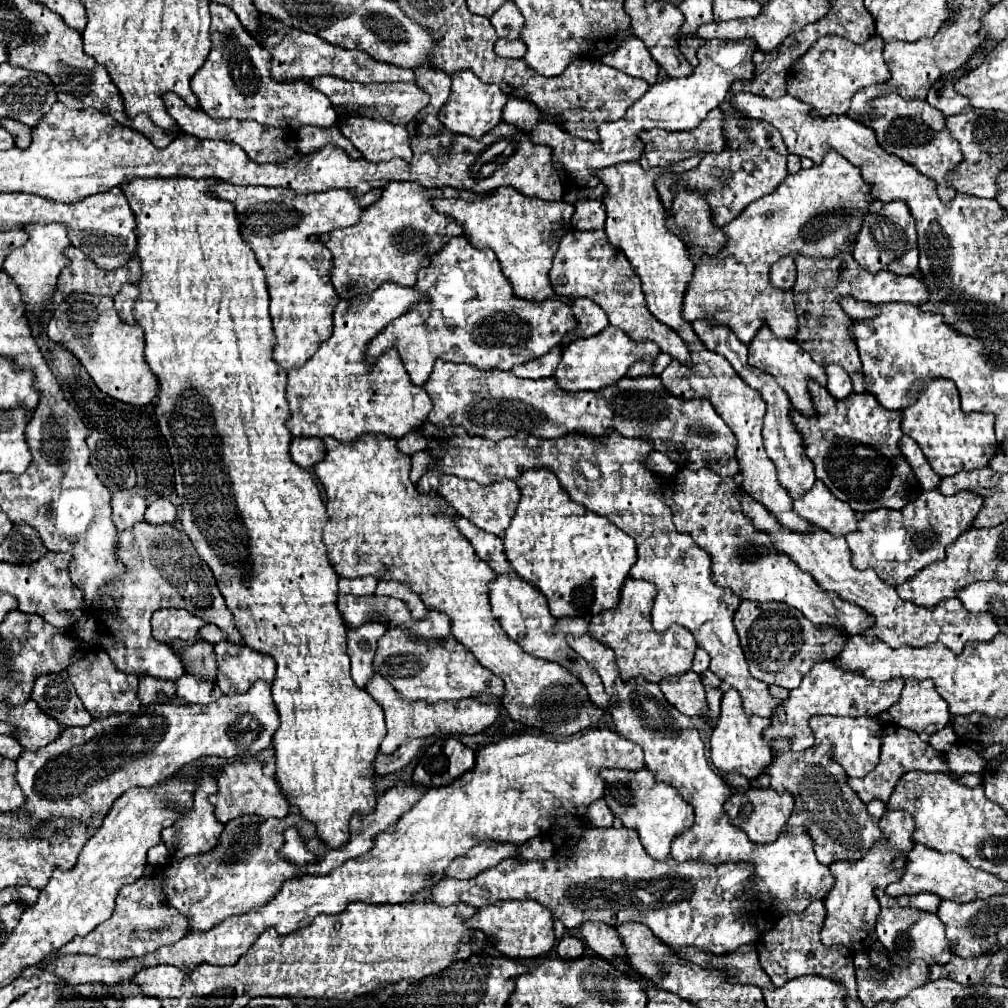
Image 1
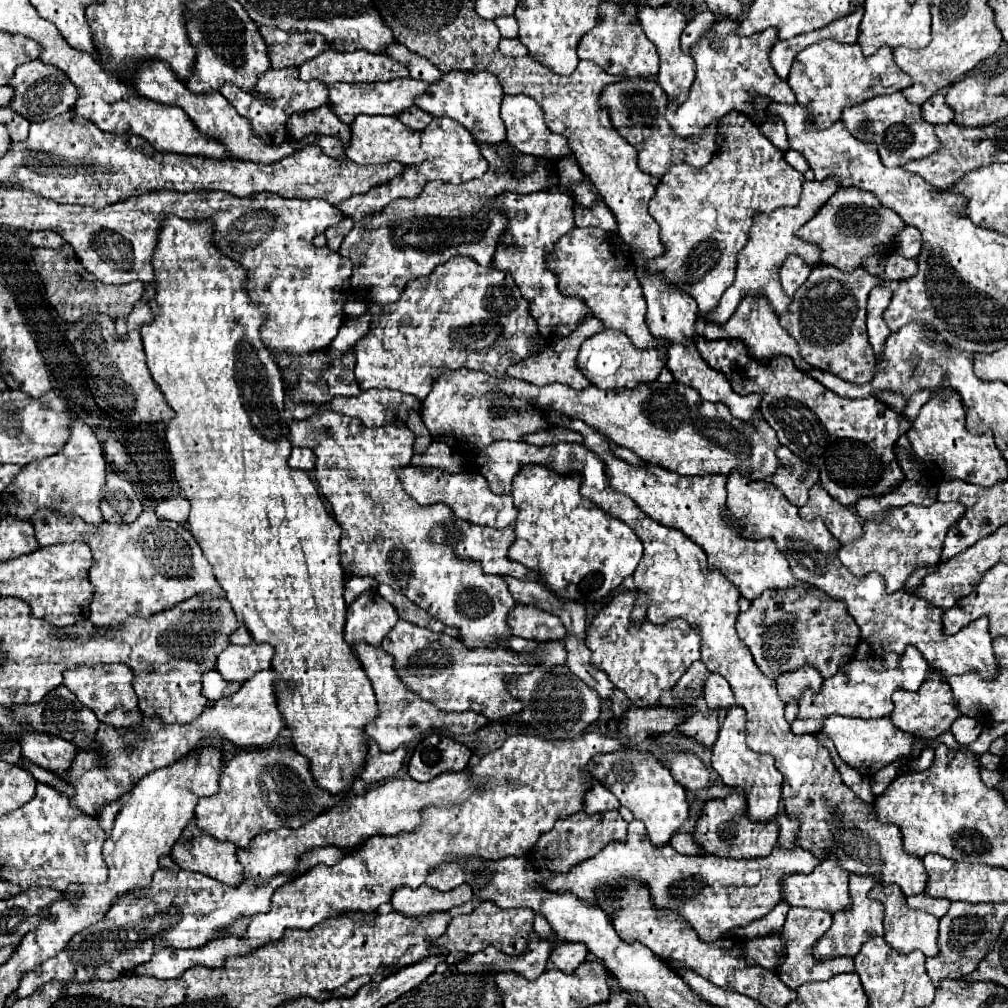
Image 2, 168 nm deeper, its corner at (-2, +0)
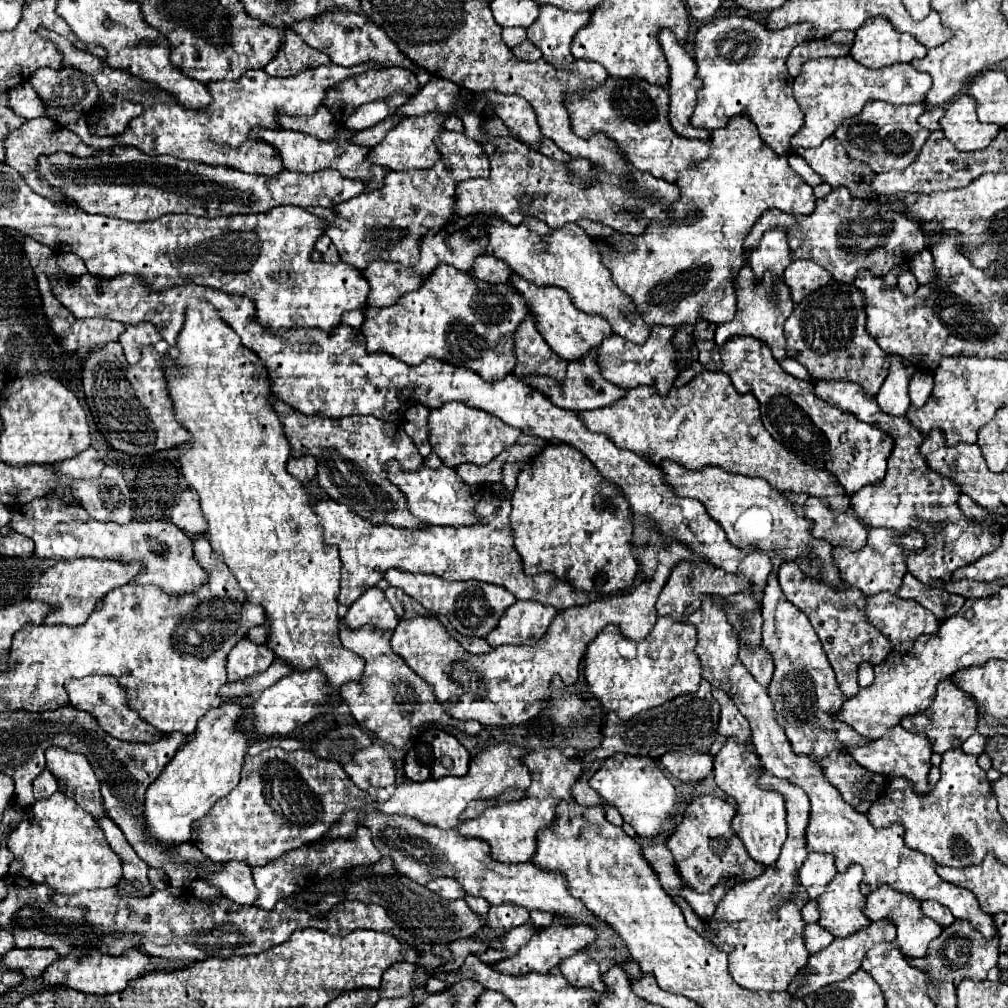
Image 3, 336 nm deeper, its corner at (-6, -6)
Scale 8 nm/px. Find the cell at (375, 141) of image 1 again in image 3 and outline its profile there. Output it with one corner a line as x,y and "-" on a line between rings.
426,114
426,116
416,116
412,120
402,120
402,124
398,124
396,128
392,128
384,140
376,146
370,148
368,152
368,160
372,164
380,164
384,168
390,170
412,170
412,168
430,168
436,164
436,160
440,158
440,152
436,150
436,136
442,130
442,114

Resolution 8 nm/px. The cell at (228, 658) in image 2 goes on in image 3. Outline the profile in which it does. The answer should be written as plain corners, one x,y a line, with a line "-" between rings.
240,640
238,646
228,654
228,680
244,680
246,676
254,676
264,672
274,662
274,654
266,646
258,646
250,640

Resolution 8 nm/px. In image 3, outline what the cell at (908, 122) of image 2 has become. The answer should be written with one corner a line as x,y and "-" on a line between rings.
868,102
866,108
850,118
844,120
842,126
834,132
834,136
842,142
846,152
866,162
874,172
888,172
888,170
904,170
922,150
924,142
930,136
930,130
918,124
918,118
924,112
924,104
910,104
910,106
890,106
888,102

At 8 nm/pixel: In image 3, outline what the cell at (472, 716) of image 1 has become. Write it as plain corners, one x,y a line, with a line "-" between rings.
340,624
340,640
344,648
366,660
362,684
348,684
348,688
342,688
340,696
350,706
350,714
356,718
360,728
370,730
382,744
402,748
410,740
412,730
422,728
424,724
452,726
466,734
478,734
482,730
478,722
456,720
448,716
438,702
432,702
434,694
430,686
390,650
390,632
382,632
380,628
358,628
350,632
350,628

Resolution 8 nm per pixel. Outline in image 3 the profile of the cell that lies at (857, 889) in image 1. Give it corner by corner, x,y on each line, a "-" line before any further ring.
876,920
876,922
870,922
868,926
864,926
862,930
846,936
846,938
836,938
830,946
826,946
818,954
810,956
810,960
806,964
806,968
808,968
806,970
806,980
802,980
802,988
798,988
794,998
802,998
802,996
826,986
826,984
844,980
846,976
854,974
860,968
860,962
862,962
868,948
872,948
878,942
892,942
894,938
896,938
896,928
890,920

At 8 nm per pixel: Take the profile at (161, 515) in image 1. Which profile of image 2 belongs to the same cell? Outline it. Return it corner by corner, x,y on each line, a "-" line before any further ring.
174,496
168,500
162,500
156,506
156,516
162,520
174,520
174,522
186,522
190,514
190,502
182,496

